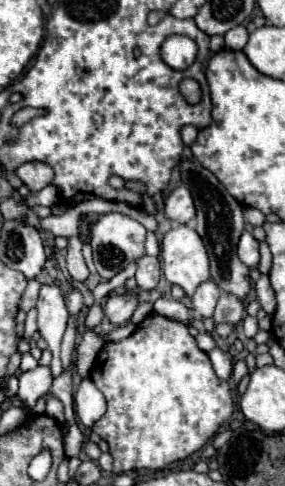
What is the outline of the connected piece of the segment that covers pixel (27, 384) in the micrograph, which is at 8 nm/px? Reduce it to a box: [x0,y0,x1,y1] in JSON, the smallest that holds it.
[18,366,54,408]

